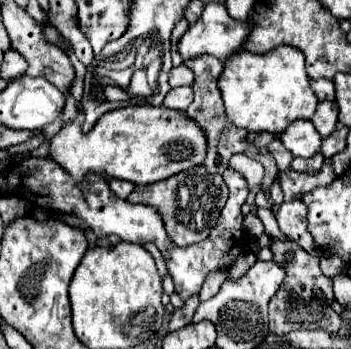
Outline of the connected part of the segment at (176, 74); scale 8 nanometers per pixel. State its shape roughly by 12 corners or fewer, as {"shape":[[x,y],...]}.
{"shape":[[186,65],[174,67],[168,79],[170,87],[194,83],[194,73]]}

